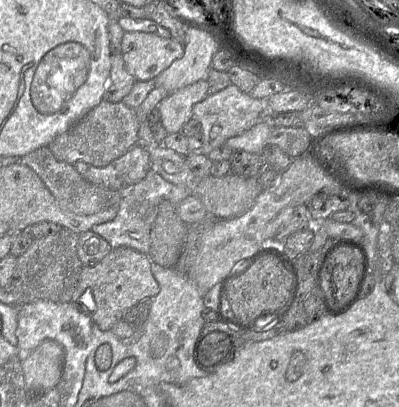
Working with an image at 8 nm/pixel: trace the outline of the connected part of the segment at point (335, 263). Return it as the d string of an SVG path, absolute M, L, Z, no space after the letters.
M341 246L328 257L321 273L321 284L333 308L345 307L356 296L363 272L364 256L354 247Z

